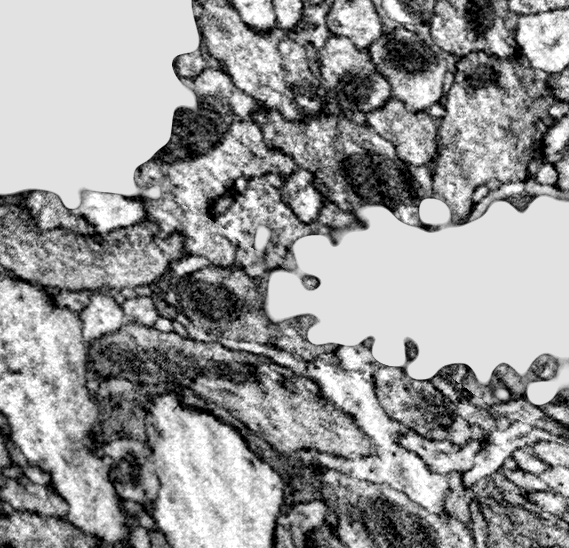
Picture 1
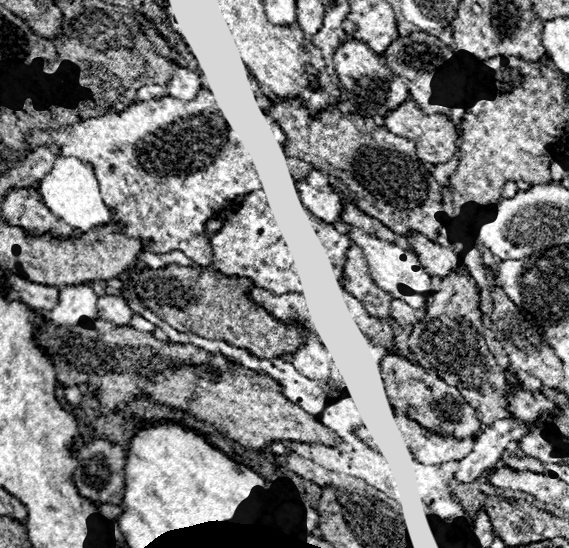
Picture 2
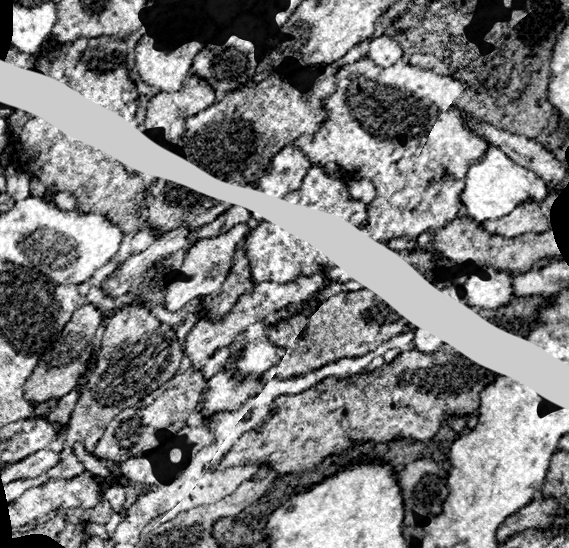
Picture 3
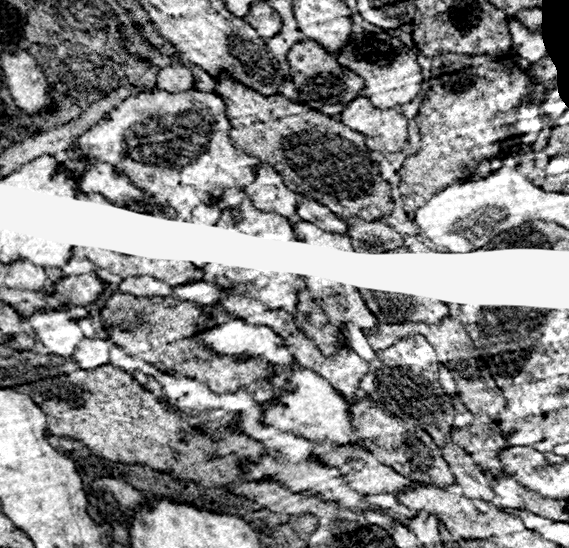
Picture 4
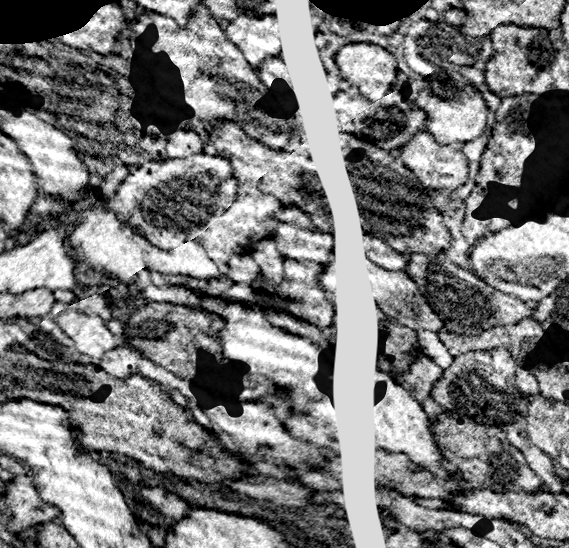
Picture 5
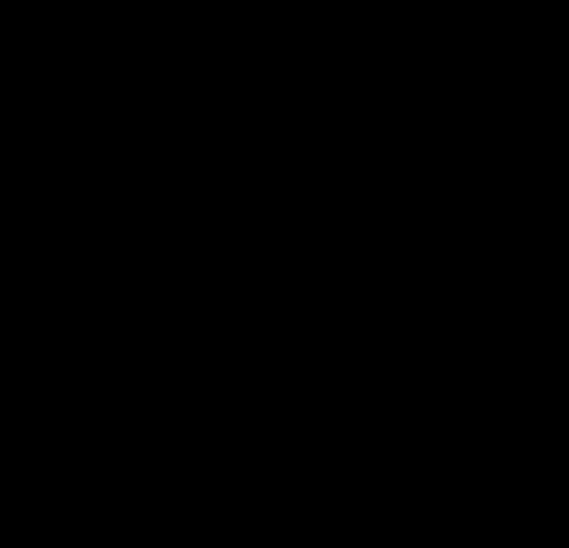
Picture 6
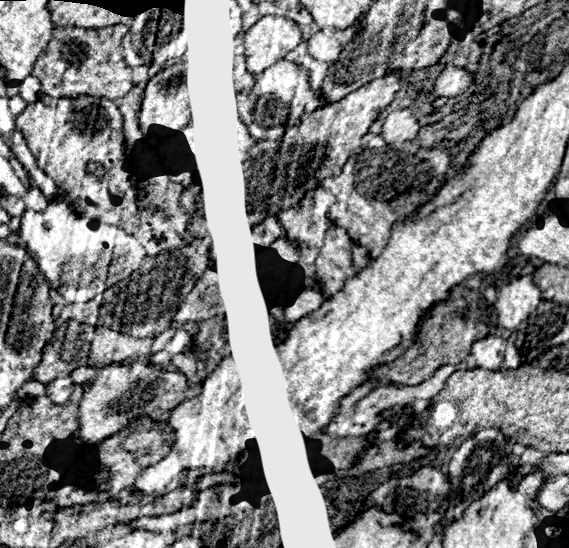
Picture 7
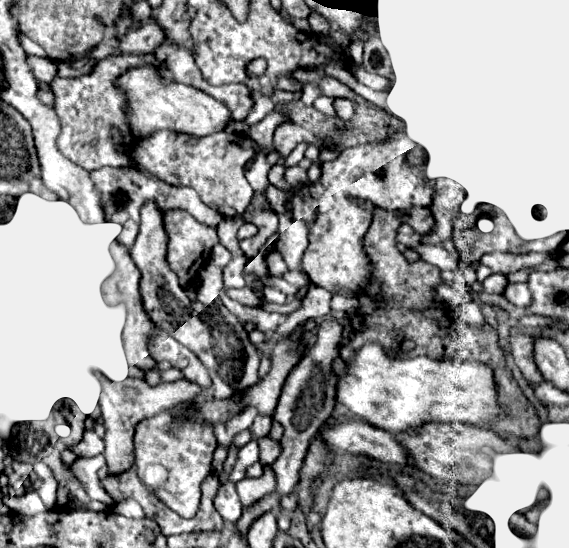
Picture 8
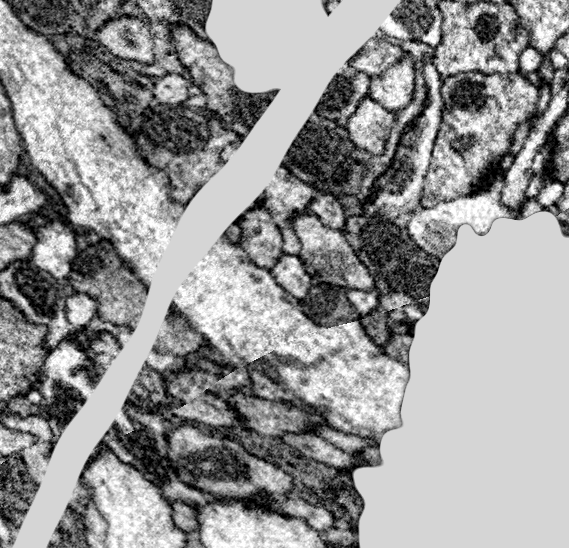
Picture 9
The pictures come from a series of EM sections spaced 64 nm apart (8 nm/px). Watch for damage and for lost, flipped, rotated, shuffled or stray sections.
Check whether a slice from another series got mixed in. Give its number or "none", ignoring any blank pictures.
8

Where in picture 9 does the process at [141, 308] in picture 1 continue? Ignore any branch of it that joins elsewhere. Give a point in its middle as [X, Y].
[81, 308]

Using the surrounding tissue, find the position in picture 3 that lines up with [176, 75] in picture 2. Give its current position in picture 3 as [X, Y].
[391, 39]

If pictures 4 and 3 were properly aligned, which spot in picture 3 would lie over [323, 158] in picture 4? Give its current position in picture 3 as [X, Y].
[236, 140]

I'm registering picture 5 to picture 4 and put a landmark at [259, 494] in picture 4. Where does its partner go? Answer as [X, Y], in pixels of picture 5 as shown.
[291, 495]

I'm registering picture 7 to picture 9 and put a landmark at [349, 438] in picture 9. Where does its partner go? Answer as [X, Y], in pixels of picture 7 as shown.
[232, 478]

